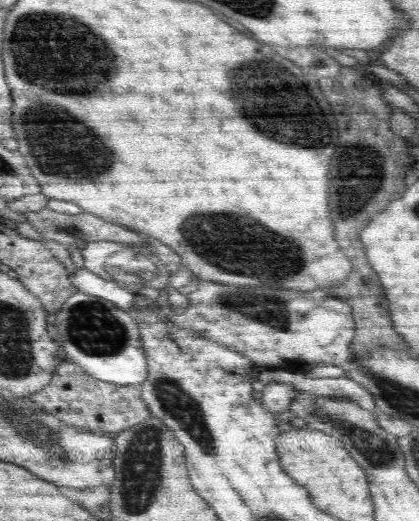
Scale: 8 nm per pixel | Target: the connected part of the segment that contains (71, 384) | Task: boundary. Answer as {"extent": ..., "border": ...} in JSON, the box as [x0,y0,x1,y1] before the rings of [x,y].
{"extent":[31,361,151,435],"border":[[[70,361],[58,365],[50,383],[31,400],[38,409],[51,417],[57,417],[64,426],[113,435],[142,423],[151,413],[146,409],[139,385],[116,385],[100,381],[86,373],[80,365]]]}

